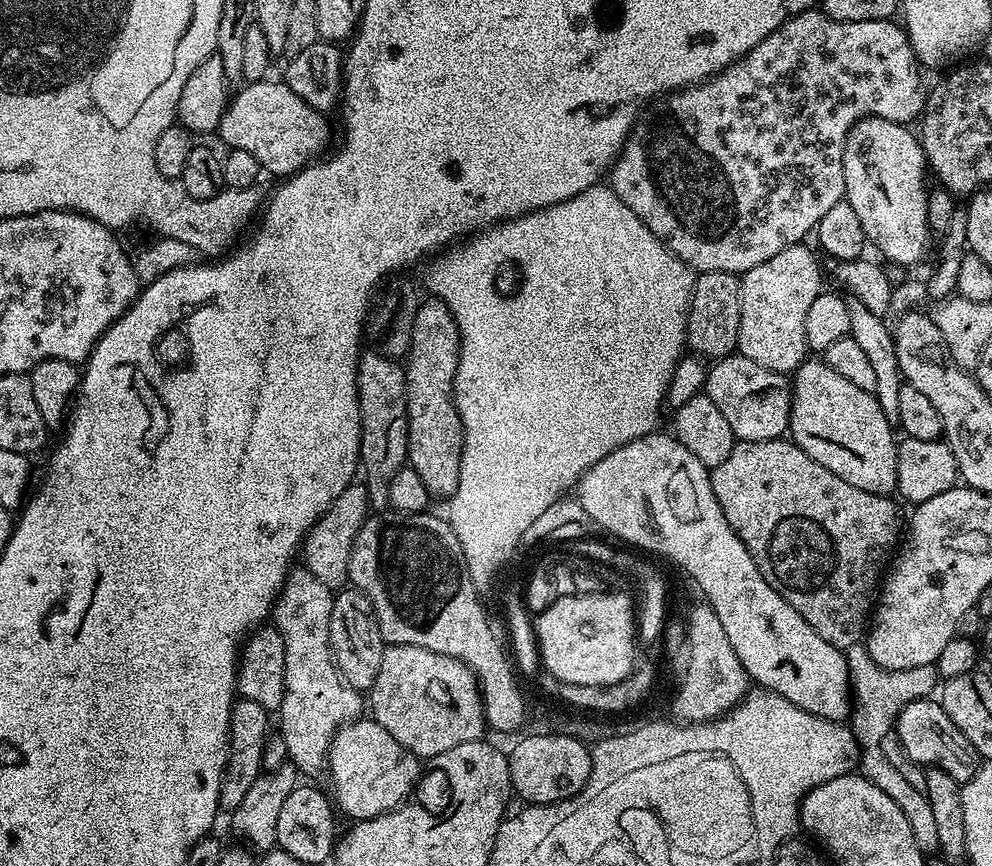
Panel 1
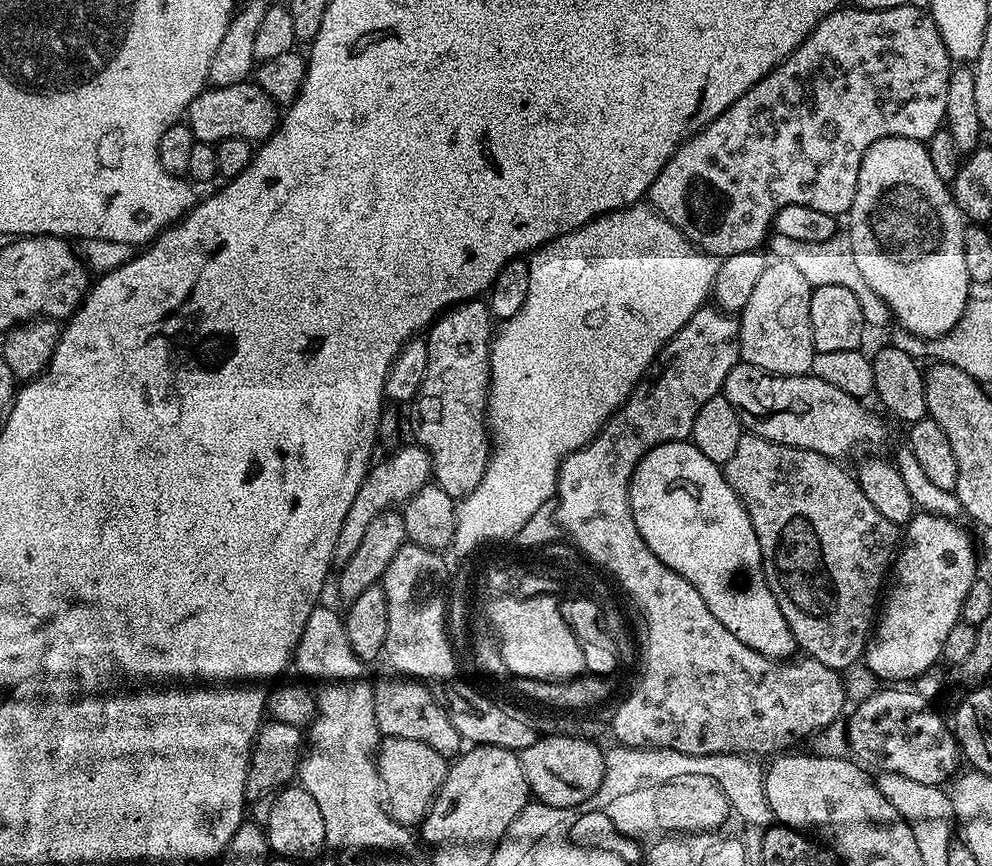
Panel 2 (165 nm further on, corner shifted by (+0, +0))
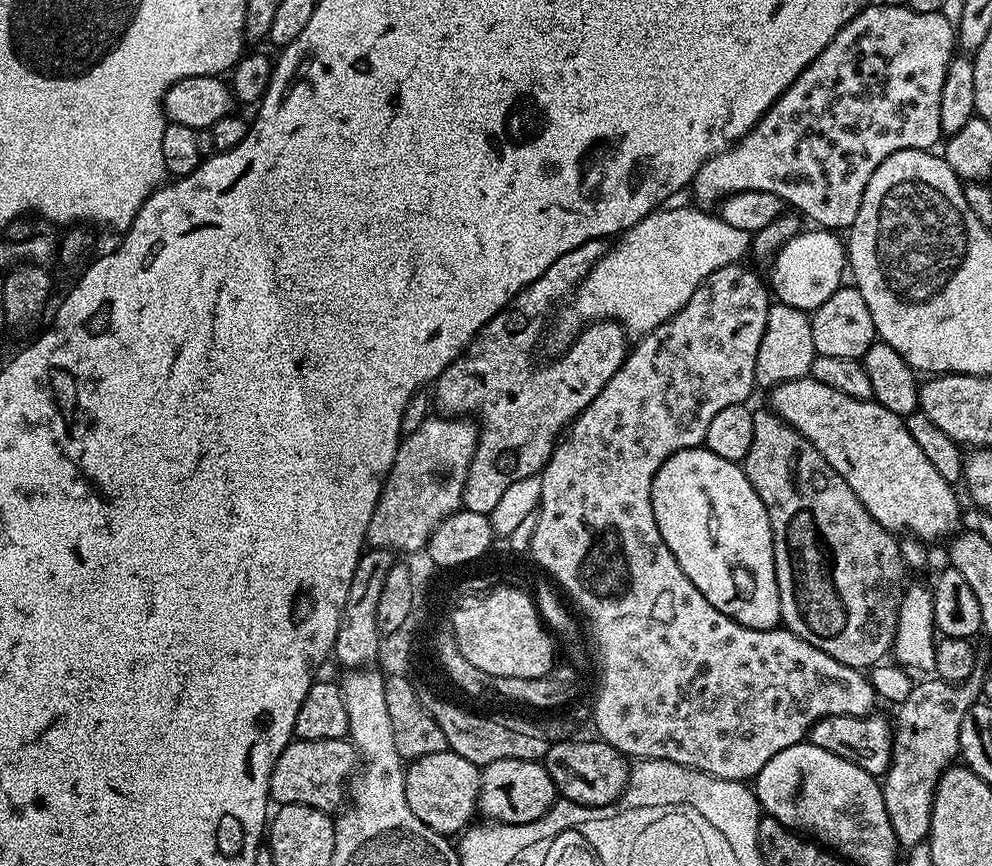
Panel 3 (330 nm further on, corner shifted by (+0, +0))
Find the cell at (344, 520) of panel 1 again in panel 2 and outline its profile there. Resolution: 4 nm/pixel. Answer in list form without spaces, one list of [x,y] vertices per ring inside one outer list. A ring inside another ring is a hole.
[[[409,442],[405,448],[397,447],[393,456],[388,456],[384,461],[373,463],[368,469],[366,478],[362,486],[358,486],[358,495],[354,498],[353,505],[350,506],[349,513],[346,514],[346,522],[342,522],[342,531],[338,534],[338,546],[334,546],[334,561],[337,565],[343,566],[354,558],[354,550],[362,546],[362,538],[366,535],[366,530],[378,514],[389,511],[393,506],[403,505],[422,486],[429,483],[432,476],[432,459],[428,457],[425,448],[421,448],[415,442]]]

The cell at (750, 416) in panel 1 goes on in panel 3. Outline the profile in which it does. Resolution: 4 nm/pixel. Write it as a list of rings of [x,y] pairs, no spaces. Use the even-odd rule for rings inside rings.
[[[811,375],[777,384],[771,389],[770,396],[771,411],[781,416],[791,428],[798,430],[815,446],[818,454],[822,454],[822,458],[830,462],[830,466],[846,482],[846,486],[850,486],[850,490],[858,494],[862,506],[870,510],[870,514],[886,531],[893,534],[904,533],[915,536],[917,540],[933,542],[932,540],[940,540],[943,536],[951,537],[961,527],[957,489],[948,484],[946,478],[938,474],[938,470],[934,470],[934,465],[927,460],[926,454],[922,454],[918,442],[910,438],[905,417],[886,410],[886,406],[873,399],[850,398],[850,394],[842,394],[842,390],[834,390],[834,386],[826,386],[813,380]]]

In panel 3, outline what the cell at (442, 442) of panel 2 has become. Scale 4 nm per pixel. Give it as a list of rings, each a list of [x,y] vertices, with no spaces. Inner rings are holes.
[[[591,240],[582,242],[582,246],[578,246],[578,250],[570,250],[570,254],[562,254],[562,258],[558,258],[558,262],[554,262],[554,266],[550,266],[550,270],[542,274],[542,278],[526,286],[501,312],[494,314],[494,318],[490,318],[490,322],[486,322],[486,326],[482,326],[479,334],[465,346],[463,354],[450,362],[450,366],[446,366],[446,370],[442,370],[442,374],[434,381],[434,404],[443,415],[449,418],[464,418],[469,414],[473,417],[480,416],[480,437],[464,487],[463,507],[467,511],[488,516],[494,506],[498,506],[498,498],[502,498],[502,494],[506,494],[506,490],[510,490],[514,482],[539,476],[565,429],[582,410],[586,410],[586,406],[590,406],[590,402],[594,402],[594,398],[598,398],[598,394],[602,394],[602,386],[606,386],[606,382],[610,382],[610,378],[614,378],[616,371],[624,365],[624,358],[630,351],[630,336],[615,320],[597,320],[587,325],[561,351],[564,353],[549,364],[535,364],[532,361],[532,351],[535,350],[540,335],[543,332],[545,335],[549,323],[548,311],[552,304],[559,305],[565,297],[575,292],[588,271],[604,257],[605,251],[604,240]]]

